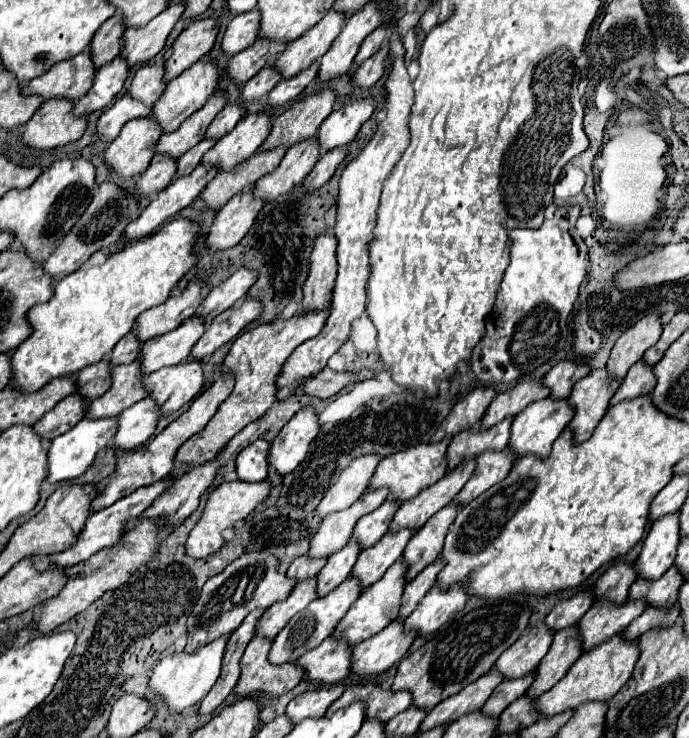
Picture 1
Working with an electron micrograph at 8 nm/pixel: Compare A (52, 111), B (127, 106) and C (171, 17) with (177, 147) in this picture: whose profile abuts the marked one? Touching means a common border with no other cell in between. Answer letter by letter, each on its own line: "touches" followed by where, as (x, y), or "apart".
A: apart
B: apart
C: apart

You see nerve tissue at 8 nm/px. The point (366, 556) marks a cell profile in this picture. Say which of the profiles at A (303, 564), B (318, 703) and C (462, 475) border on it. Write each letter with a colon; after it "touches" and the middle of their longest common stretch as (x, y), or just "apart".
A: apart
B: apart
C: touches (401, 530)

